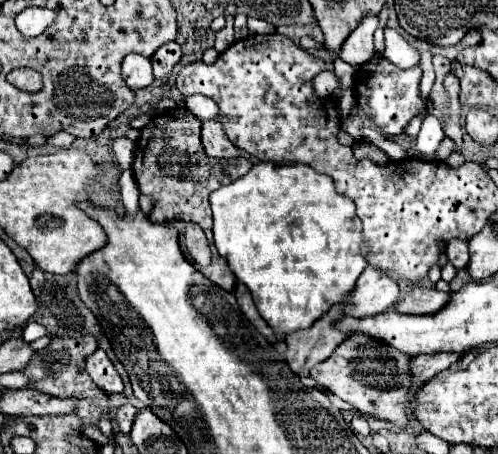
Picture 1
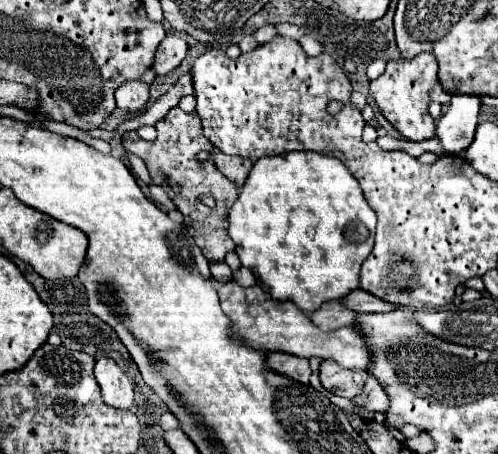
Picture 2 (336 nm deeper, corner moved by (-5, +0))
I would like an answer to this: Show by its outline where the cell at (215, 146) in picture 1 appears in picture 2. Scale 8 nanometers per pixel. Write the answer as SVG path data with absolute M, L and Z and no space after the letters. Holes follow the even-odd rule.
M215 150L211 154L211 158L215 158L215 166L219 168L219 172L223 176L227 176L233 184L237 186L243 186L243 182L247 180L251 168L253 168L253 162L249 158L243 158L243 156L227 156L219 150Z

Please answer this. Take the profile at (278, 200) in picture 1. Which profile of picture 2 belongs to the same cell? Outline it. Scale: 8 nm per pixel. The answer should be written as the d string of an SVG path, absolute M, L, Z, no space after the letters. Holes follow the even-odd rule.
M287 152L287 154L273 156L273 158L259 158L255 162L249 178L241 186L239 198L237 198L237 202L233 204L233 208L229 212L229 236L235 242L235 252L237 252L239 260L241 260L241 264L245 268L249 268L259 278L259 282L271 292L271 296L275 300L291 300L303 312L313 312L323 302L343 298L351 290L359 288L359 270L361 270L361 264L371 254L373 244L375 244L375 224L377 224L377 216L375 216L373 208L367 204L367 200L365 200L365 196L361 192L359 182L351 176L351 172L347 170L347 166L343 166L333 156L321 156L317 152Z

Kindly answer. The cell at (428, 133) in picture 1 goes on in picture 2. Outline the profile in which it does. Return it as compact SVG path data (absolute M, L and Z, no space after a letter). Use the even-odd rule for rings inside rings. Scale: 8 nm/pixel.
M455 94L451 98L447 112L437 122L437 138L447 154L459 154L469 148L475 138L479 106L481 100L477 96Z

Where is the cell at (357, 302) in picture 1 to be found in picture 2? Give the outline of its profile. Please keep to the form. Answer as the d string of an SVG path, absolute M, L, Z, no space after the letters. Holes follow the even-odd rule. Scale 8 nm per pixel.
M329 300L327 304L321 304L321 308L311 312L311 322L323 332L333 332L343 326L349 326L355 316L357 314L347 310L341 300Z

